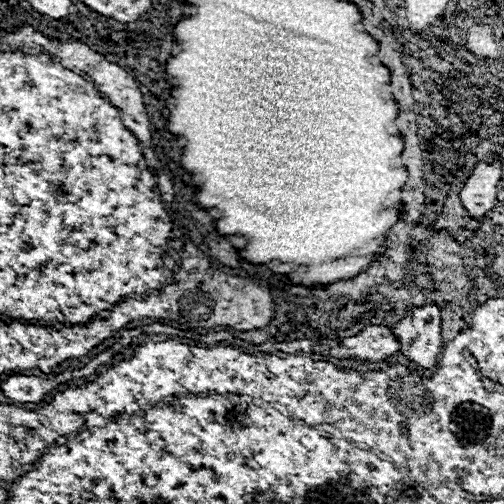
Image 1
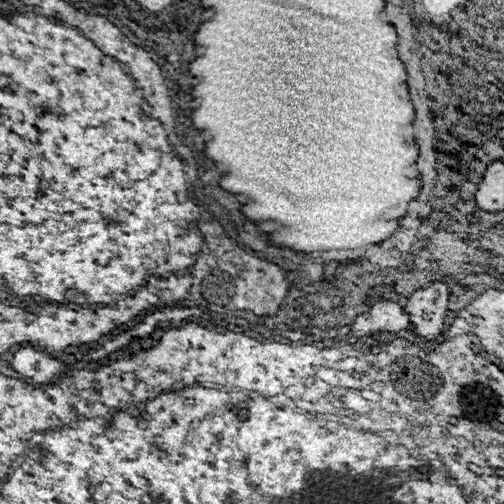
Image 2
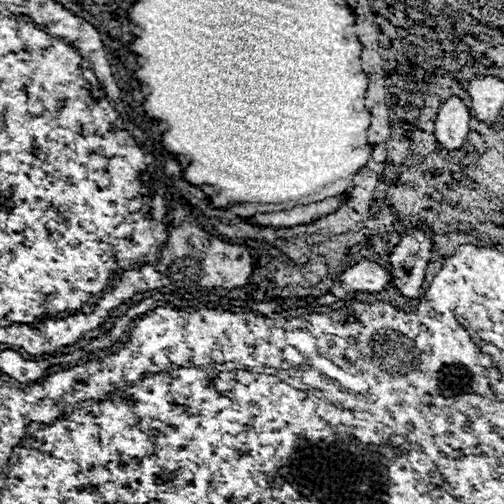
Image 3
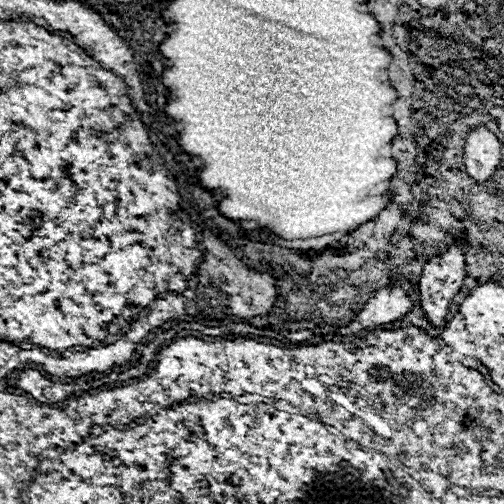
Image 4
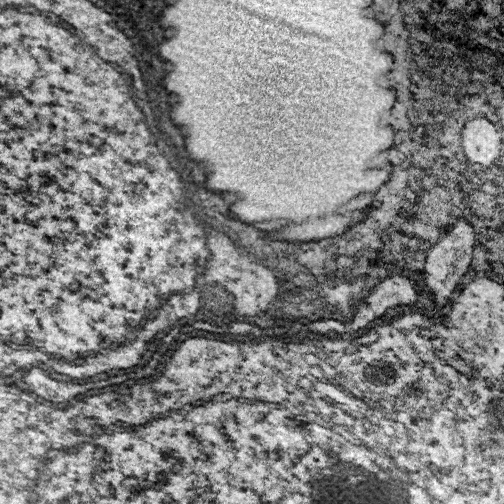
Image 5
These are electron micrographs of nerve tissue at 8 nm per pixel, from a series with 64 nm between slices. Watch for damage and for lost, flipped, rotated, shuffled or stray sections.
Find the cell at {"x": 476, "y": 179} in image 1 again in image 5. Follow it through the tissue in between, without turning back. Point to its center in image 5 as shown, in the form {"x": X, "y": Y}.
{"x": 481, "y": 142}

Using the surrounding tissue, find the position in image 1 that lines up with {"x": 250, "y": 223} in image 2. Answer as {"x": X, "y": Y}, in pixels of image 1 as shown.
{"x": 232, "y": 241}

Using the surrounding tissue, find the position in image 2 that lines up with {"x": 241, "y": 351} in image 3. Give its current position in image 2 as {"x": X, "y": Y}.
{"x": 264, "y": 377}

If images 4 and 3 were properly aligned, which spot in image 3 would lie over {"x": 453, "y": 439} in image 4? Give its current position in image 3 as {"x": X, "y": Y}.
{"x": 437, "y": 397}

